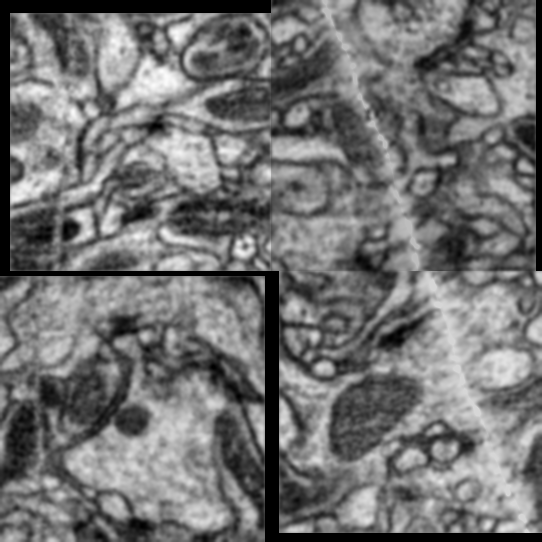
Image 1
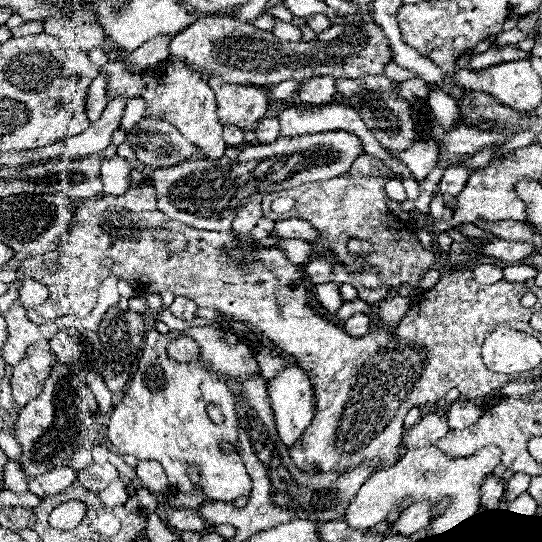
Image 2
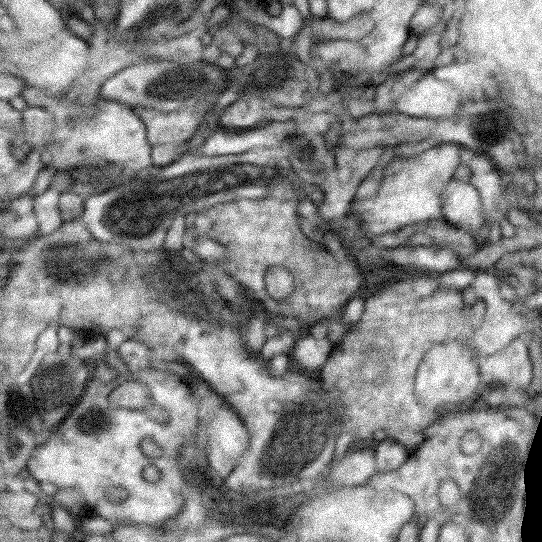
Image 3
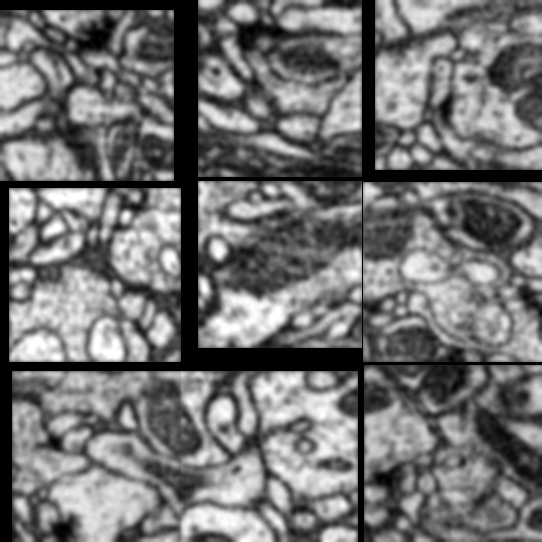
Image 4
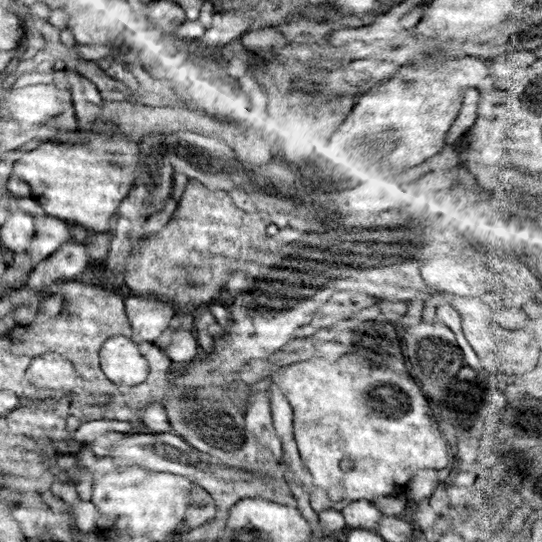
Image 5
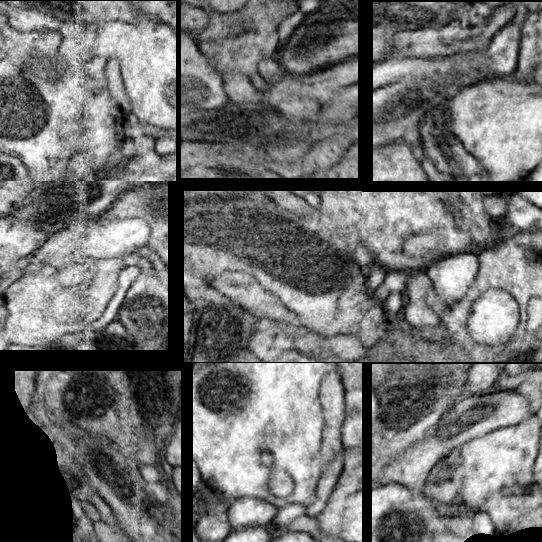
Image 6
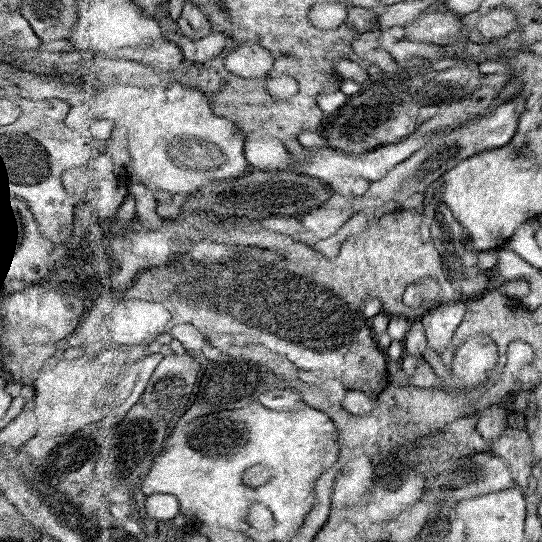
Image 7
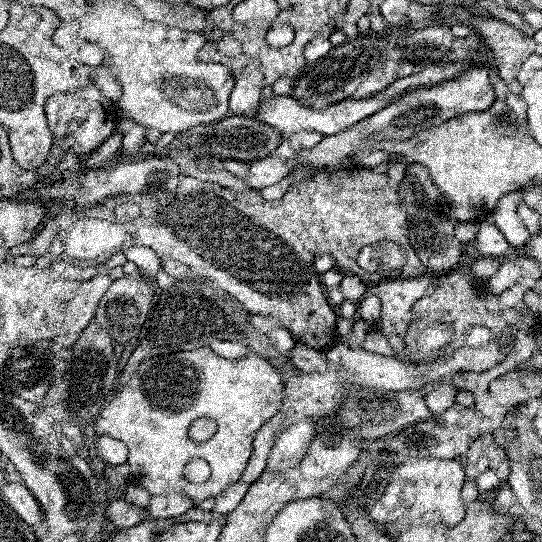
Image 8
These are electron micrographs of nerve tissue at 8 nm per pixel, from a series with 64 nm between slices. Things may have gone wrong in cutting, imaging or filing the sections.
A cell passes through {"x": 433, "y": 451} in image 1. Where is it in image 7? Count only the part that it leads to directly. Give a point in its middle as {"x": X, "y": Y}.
{"x": 520, "y": 454}

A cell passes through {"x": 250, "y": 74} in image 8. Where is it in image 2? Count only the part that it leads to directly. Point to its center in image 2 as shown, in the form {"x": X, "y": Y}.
{"x": 235, "y": 137}

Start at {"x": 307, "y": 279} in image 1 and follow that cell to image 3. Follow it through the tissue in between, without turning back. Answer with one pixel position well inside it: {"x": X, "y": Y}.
{"x": 207, "y": 249}

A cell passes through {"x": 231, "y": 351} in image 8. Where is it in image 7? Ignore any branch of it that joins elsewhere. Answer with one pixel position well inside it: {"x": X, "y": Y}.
{"x": 281, "y": 399}

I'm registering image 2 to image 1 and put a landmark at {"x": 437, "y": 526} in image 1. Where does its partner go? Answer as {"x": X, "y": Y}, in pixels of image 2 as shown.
{"x": 465, "y": 491}

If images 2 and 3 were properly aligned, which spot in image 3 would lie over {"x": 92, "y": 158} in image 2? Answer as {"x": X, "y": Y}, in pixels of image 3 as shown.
{"x": 23, "y": 196}

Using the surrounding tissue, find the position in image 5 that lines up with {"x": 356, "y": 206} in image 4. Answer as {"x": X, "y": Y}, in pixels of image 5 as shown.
{"x": 345, "y": 237}

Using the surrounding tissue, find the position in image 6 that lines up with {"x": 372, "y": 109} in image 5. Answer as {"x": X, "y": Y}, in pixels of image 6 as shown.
{"x": 186, "y": 58}

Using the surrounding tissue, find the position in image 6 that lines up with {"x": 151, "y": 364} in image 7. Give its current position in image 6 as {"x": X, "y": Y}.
{"x": 126, "y": 277}

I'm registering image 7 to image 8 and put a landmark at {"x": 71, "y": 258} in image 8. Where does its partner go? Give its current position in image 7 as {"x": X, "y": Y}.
{"x": 119, "y": 343}

